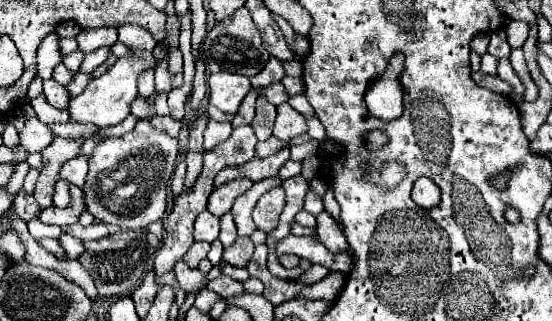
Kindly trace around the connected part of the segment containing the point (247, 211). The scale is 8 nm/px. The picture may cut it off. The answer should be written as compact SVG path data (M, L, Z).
M272 177L270 179L270 185L266 185L266 179L264 181L258 181L250 187L250 191L242 193L234 207L232 207L232 215L234 215L234 221L236 221L236 227L238 227L238 235L252 235L256 231L256 225L252 221L252 209L256 205L256 201L260 199L260 195L264 195L266 191L278 187L282 181L278 177Z

